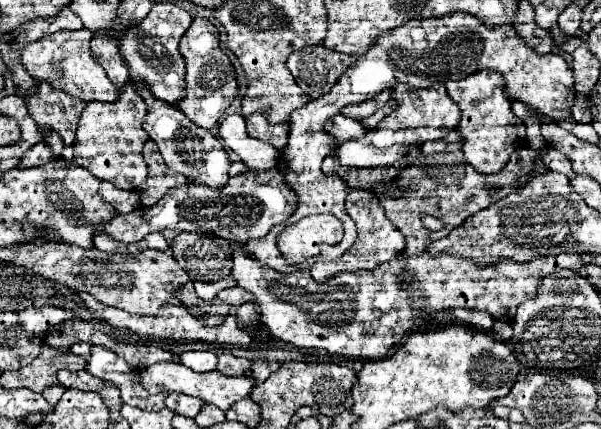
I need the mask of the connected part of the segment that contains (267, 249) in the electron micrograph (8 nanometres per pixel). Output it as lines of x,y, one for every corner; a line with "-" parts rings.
272,228
268,232
268,236
264,236
264,238
248,240
246,242
246,252
250,256
254,256
260,264
270,266
270,268
274,268
278,272
286,272
288,274
288,272
298,270
298,266
288,266
288,262
284,262
284,256
280,256
280,250
276,248
276,236
278,236
276,232
280,232
280,230

